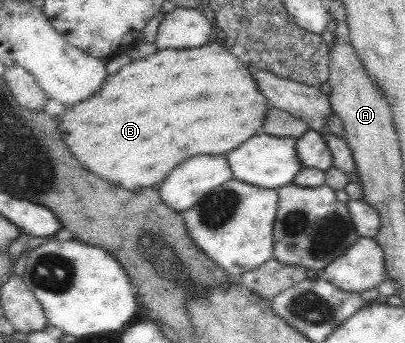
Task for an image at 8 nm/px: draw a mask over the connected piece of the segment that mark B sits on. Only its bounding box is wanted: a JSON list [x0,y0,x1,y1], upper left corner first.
[56,40,269,191]

